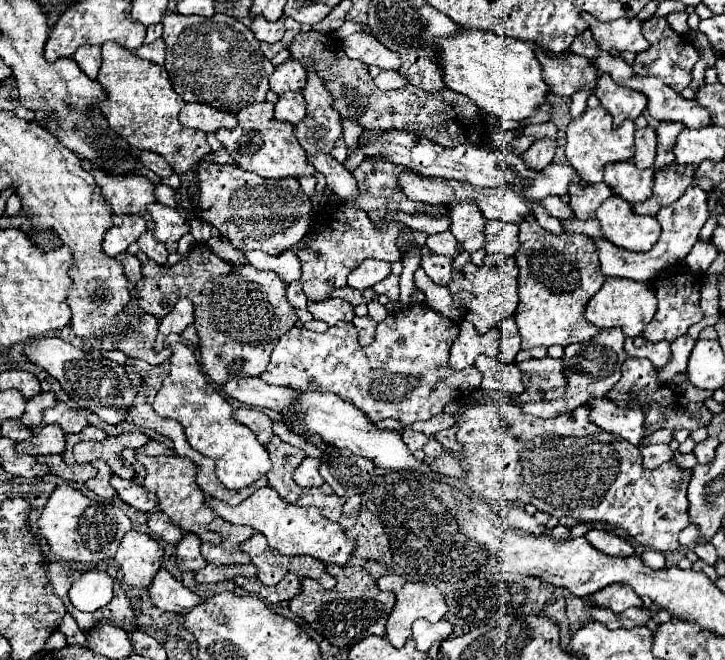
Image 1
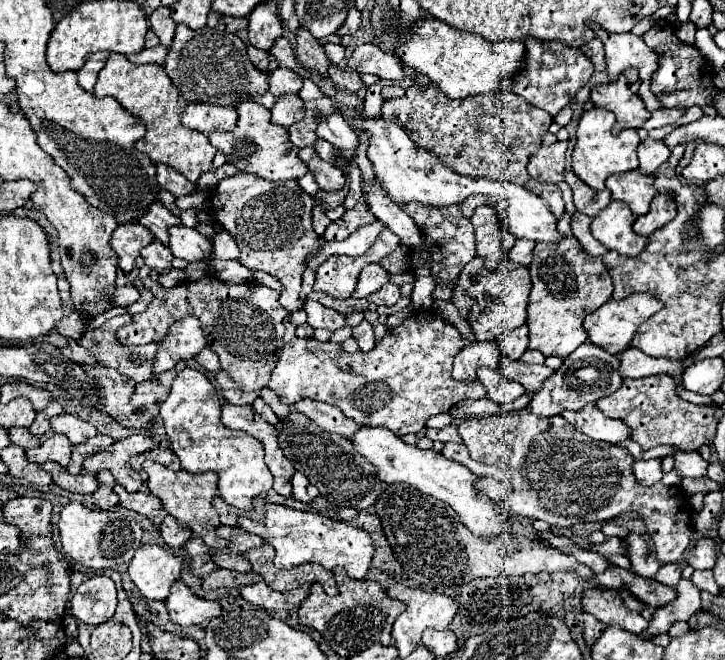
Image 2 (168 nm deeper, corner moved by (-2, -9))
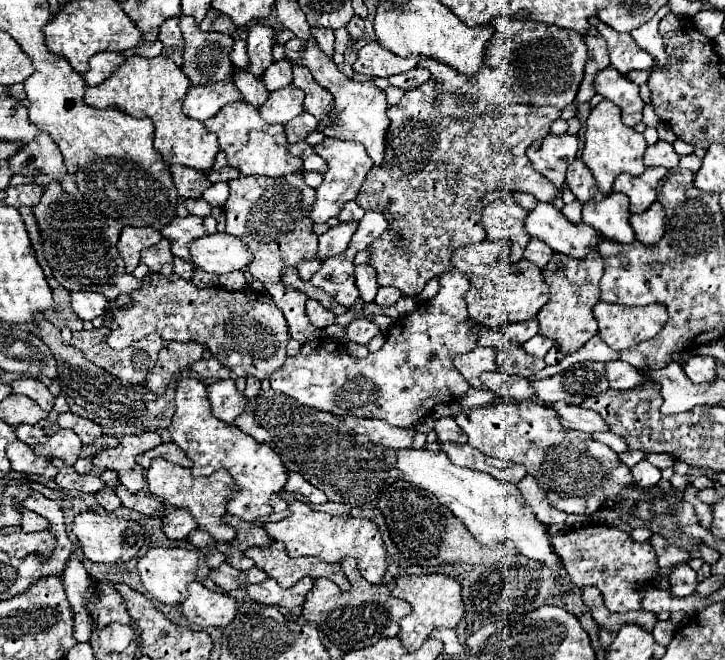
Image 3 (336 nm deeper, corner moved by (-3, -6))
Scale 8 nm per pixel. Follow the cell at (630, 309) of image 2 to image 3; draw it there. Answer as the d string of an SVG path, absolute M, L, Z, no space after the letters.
M599 302L593 308L599 324L599 336L613 348L623 350L647 338L653 338L667 322L667 306L647 304L639 308Z

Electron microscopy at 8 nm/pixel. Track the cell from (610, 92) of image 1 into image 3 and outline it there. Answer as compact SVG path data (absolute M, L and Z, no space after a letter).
M609 66L595 76L595 90L621 108L621 120L627 126L633 128L641 122L641 110L645 102L639 96L639 86L633 84L627 76Z

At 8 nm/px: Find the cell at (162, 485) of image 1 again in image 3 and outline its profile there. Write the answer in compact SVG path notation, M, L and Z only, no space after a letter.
M155 458L151 462L151 468L147 470L147 486L149 486L149 492L155 494L157 498L161 498L163 502L167 502L167 504L171 504L175 508L189 510L193 514L193 518L197 520L199 528L209 532L215 540L229 542L235 536L233 528L223 526L223 516L227 512L225 502L227 502L229 494L235 490L235 482L233 482L231 474L227 474L225 470L219 470L219 472L215 472L211 476L195 478L189 468L171 464L171 462L163 460L163 458Z

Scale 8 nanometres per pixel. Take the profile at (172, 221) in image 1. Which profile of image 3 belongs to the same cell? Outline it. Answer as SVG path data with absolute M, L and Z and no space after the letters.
M215 232L197 238L195 242L191 242L189 252L193 266L211 274L241 270L251 262L251 252L243 246L243 242L225 232Z

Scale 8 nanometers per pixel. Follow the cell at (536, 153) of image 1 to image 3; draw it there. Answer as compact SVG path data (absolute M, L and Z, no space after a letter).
M547 134L543 140L535 140L531 144L527 158L537 172L541 172L553 186L561 188L565 182L565 170L577 158L577 150L577 136Z

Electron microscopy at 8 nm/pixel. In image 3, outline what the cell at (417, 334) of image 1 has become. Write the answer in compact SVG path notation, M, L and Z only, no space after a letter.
M449 270L439 278L441 288L435 298L423 302L421 306L395 320L387 332L387 342L381 350L367 354L365 358L351 356L343 344L329 340L329 338L317 338L313 342L307 342L301 346L299 354L287 356L285 364L269 376L271 388L279 394L287 394L295 398L297 402L331 412L335 416L359 416L359 418L379 418L389 422L391 426L399 428L413 428L417 420L423 416L431 414L437 404L445 402L455 402L461 400L469 392L469 382L455 370L453 358L457 354L471 352L477 344L477 336L465 326L465 320L469 318L467 314L467 304L465 304L465 292L469 290L467 278L459 270Z

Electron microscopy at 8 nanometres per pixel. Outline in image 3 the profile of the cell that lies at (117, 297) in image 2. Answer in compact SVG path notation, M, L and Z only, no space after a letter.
M71 292L71 308L81 320L93 320L97 316L103 316L105 312L113 310L115 304L117 300L107 300L101 292Z

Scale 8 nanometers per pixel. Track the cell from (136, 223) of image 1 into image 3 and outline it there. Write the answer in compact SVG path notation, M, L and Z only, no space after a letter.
M125 226L121 230L117 248L119 254L125 258L125 270L131 274L135 270L135 266L139 264L139 252L143 248L149 248L153 244L157 244L161 240L161 234L153 228L133 228L133 226Z

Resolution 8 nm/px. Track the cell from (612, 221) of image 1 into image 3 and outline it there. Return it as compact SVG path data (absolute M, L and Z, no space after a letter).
M609 194L597 204L583 204L583 222L595 228L599 236L619 244L635 242L629 216L629 198L625 194Z

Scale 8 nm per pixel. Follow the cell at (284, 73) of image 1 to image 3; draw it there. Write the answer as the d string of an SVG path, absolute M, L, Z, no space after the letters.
M289 60L273 62L263 74L263 82L265 82L267 90L271 90L271 92L289 86L291 78L293 78L293 64Z

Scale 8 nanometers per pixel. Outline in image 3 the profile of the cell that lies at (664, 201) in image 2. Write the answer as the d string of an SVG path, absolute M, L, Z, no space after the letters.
M657 200L651 204L647 212L633 214L629 222L635 230L635 238L643 244L655 244L665 234L665 210Z

